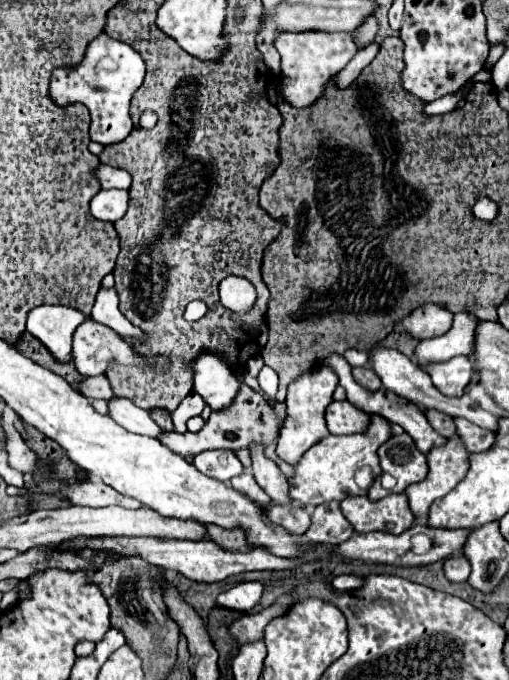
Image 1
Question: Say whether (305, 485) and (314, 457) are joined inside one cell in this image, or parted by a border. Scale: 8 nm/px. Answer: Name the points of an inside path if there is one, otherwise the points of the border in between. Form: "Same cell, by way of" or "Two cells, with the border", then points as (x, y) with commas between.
Same cell, by way of (311, 472)

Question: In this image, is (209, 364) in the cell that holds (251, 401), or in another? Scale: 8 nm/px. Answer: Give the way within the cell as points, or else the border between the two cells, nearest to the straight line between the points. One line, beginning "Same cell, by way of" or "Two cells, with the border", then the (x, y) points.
Two cells, with the border (212, 412), (220, 412), (229, 409), (234, 404), (235, 396), (238, 396), (241, 387), (241, 382)

